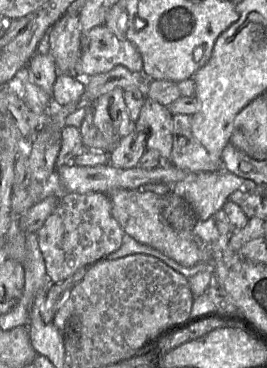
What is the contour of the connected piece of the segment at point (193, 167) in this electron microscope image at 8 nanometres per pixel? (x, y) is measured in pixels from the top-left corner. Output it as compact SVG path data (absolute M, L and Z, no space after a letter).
M174 114L173 144L169 162L190 173L216 172L223 169L222 159L213 160L205 147L194 137L192 117Z

